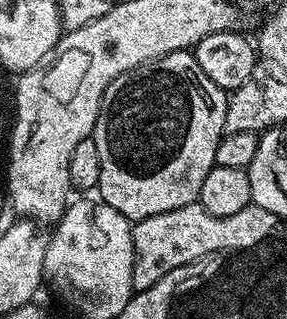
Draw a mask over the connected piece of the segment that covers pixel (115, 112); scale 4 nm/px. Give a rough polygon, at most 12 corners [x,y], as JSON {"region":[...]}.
{"region":[[195,52],[106,87],[99,200],[131,223],[193,204],[229,94]]}

